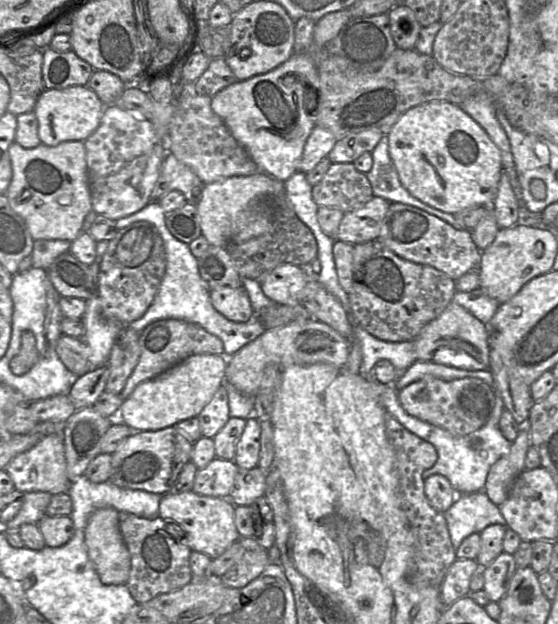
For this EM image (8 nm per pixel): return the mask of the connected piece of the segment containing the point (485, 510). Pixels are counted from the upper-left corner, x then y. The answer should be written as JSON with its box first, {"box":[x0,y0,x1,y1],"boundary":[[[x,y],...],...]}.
{"box":[444,490,506,550],"boundary":[[[483,490],[457,495],[444,516],[455,550],[473,533],[481,533],[494,524],[506,525],[498,506],[490,501]]]}

